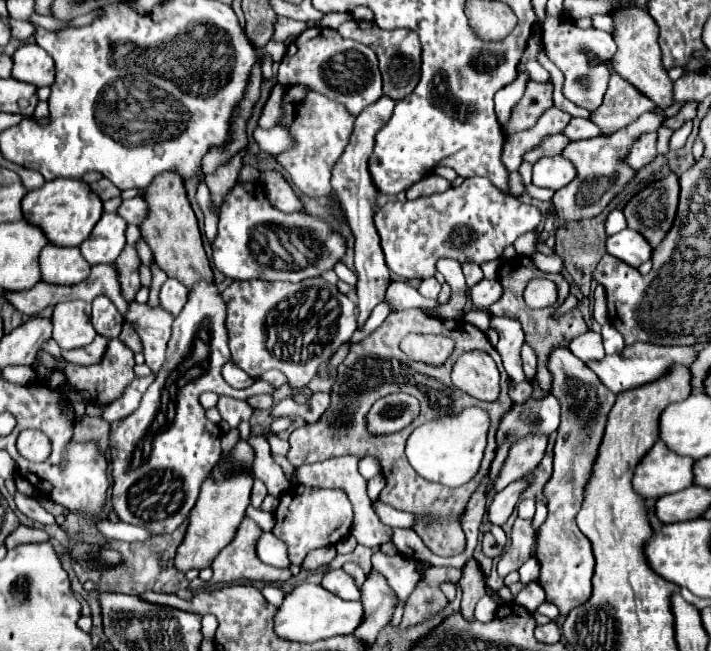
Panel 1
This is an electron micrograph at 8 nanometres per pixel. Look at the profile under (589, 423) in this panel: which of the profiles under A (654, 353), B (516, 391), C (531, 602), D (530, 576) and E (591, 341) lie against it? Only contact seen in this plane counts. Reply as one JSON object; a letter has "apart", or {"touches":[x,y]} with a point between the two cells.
{"A":{"touches":[600,380]},"B":"apart","C":{"touches":[542,588]},"D":{"touches":[539,567]},"E":{"touches":[576,356]}}

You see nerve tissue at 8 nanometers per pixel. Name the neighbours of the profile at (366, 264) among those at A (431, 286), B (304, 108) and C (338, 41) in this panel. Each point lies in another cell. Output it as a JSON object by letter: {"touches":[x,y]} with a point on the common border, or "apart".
{"A":"apart","B":{"touches":[341,154]},"C":{"touches":[370,104]}}

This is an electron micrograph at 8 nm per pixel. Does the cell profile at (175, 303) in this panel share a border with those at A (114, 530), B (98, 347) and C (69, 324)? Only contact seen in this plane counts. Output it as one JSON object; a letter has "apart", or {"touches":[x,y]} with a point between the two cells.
{"A":"apart","B":"apart","C":"apart"}

